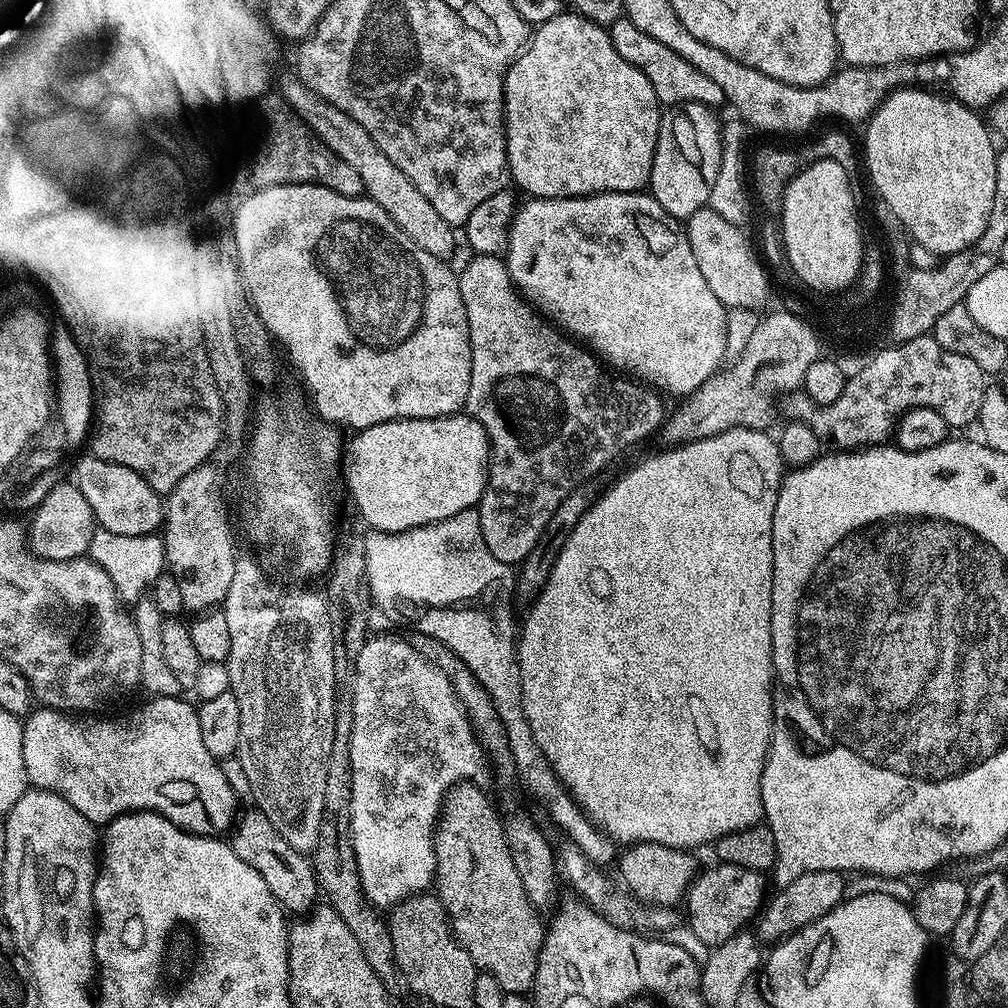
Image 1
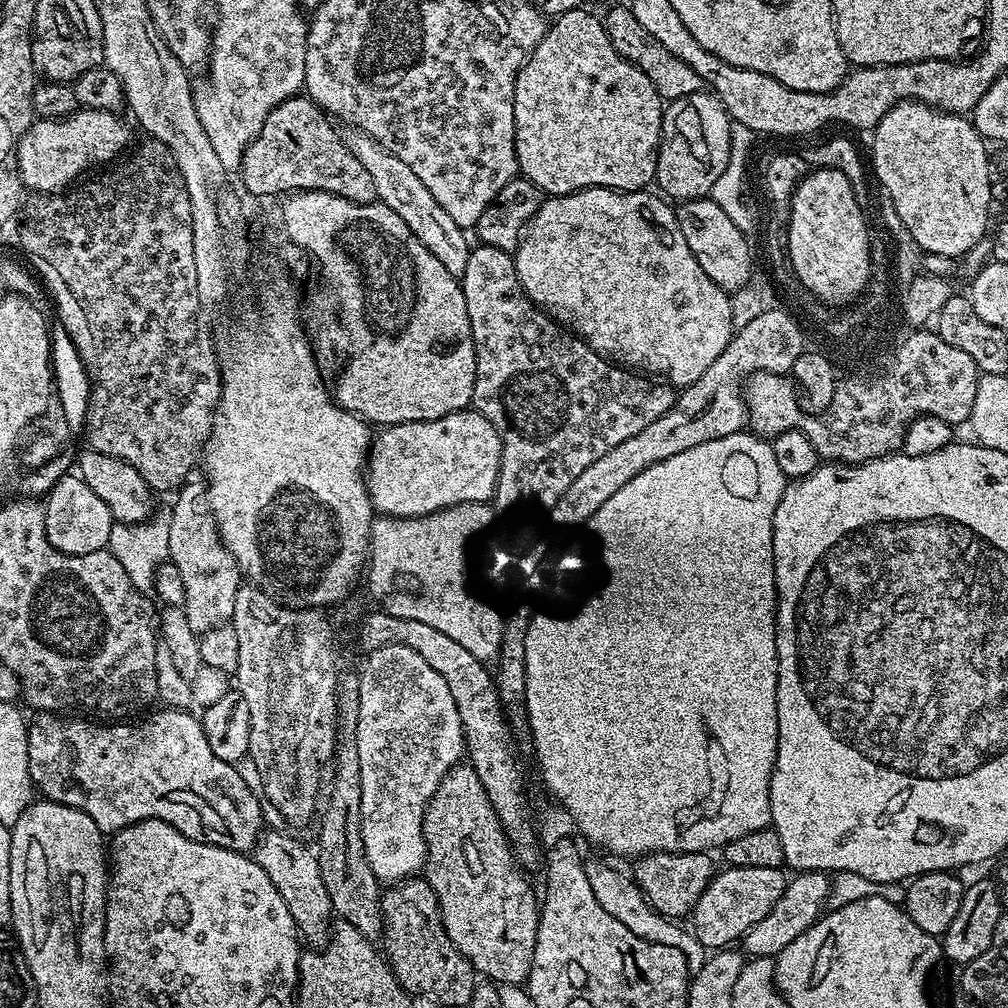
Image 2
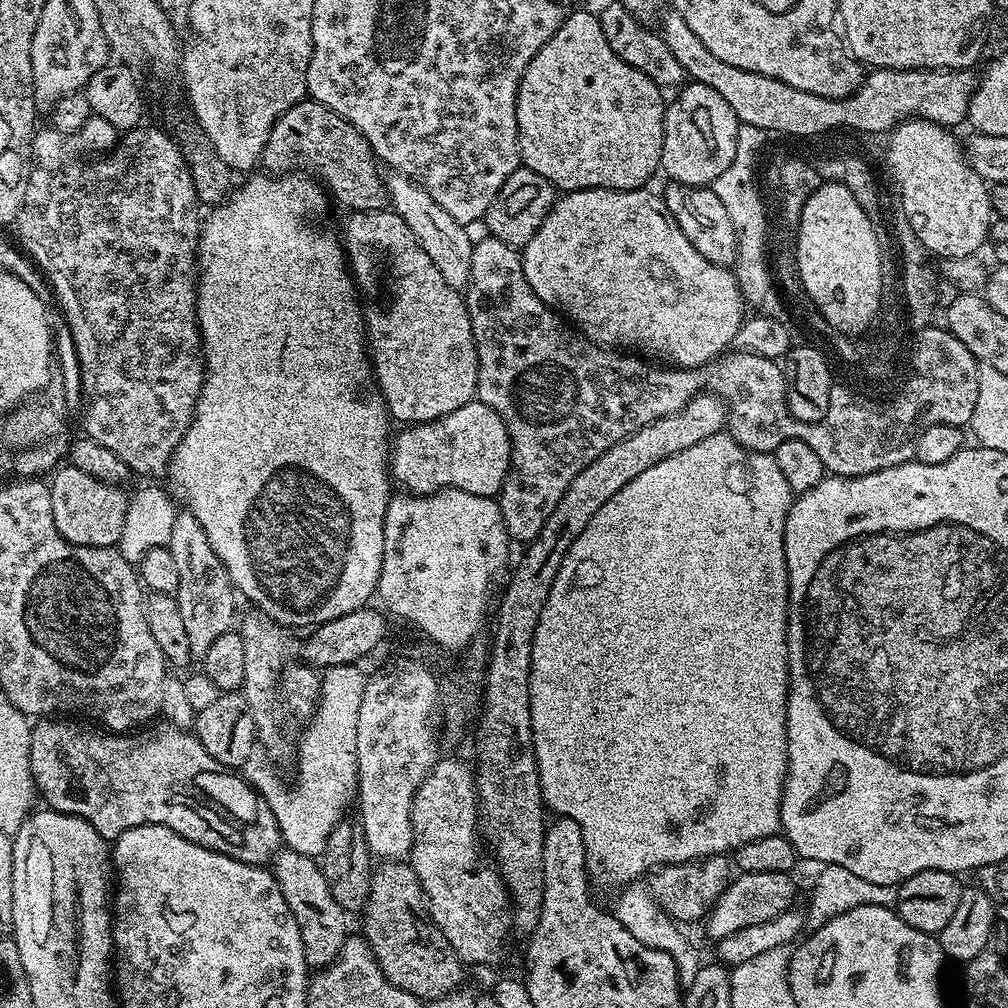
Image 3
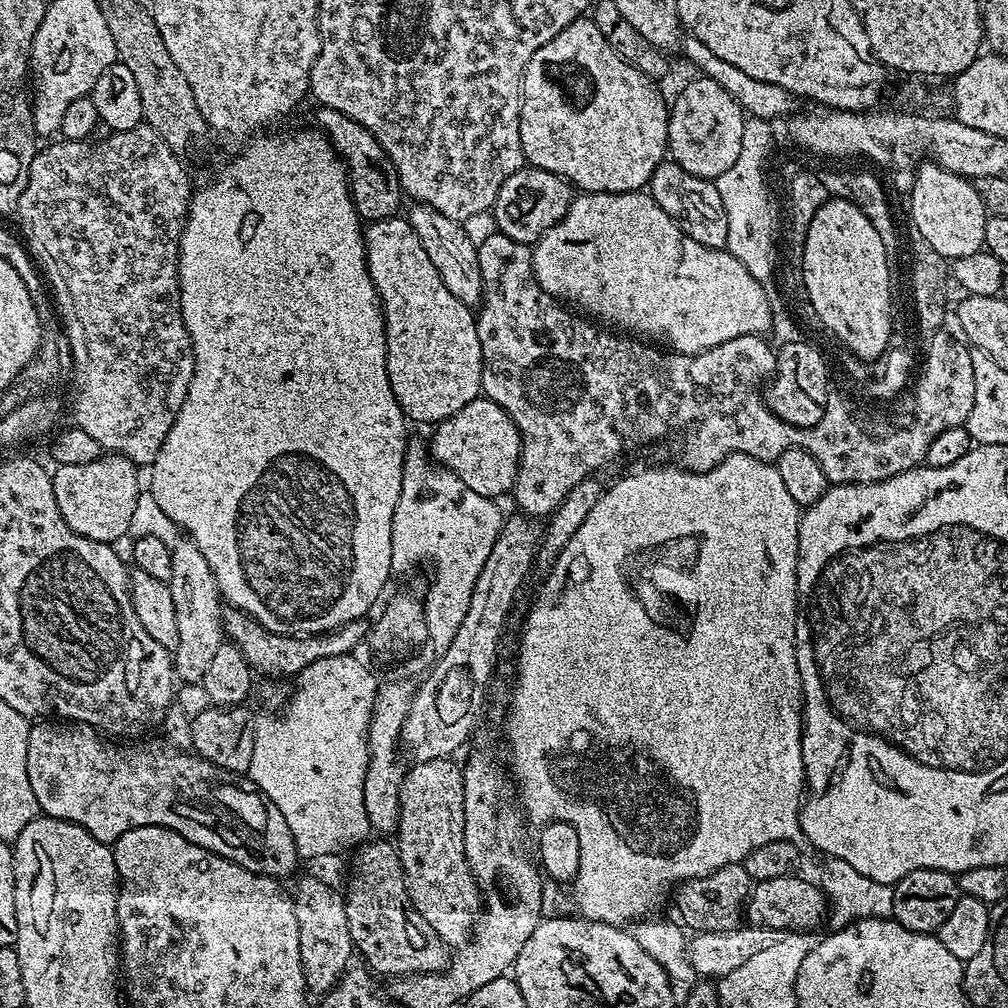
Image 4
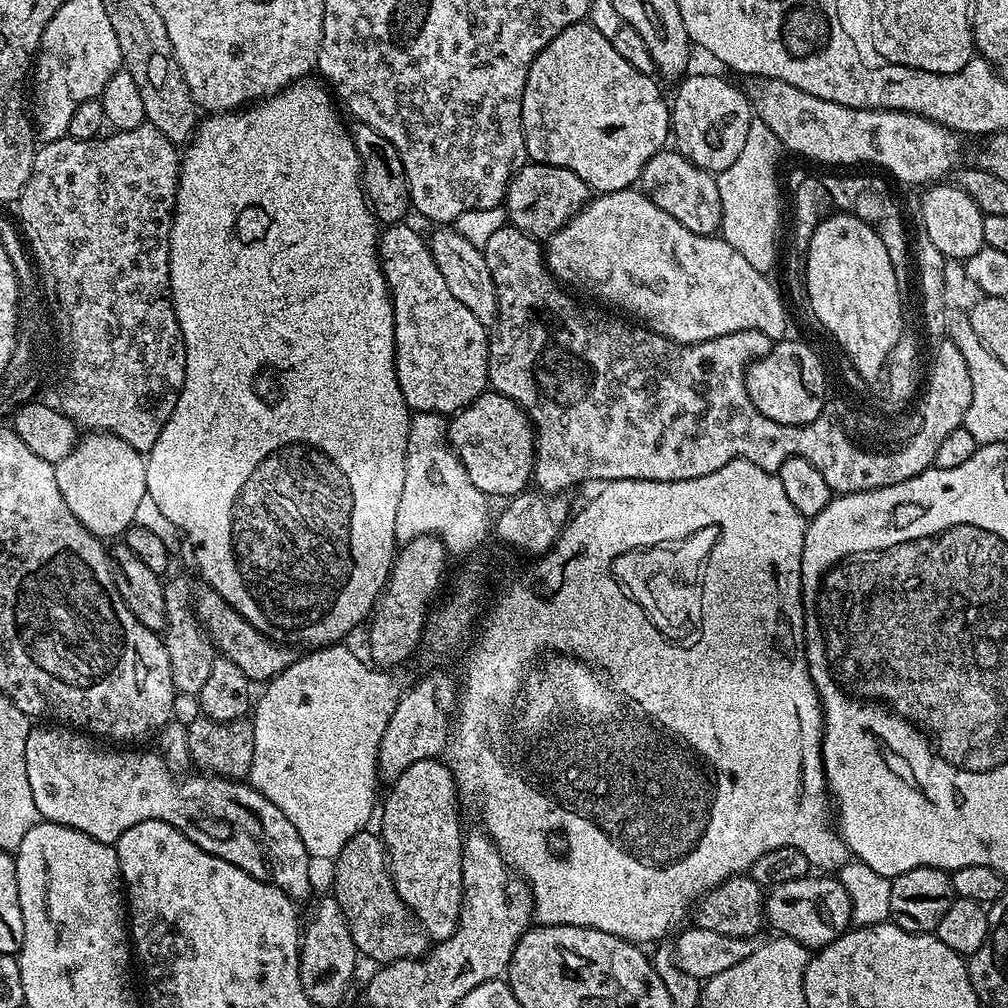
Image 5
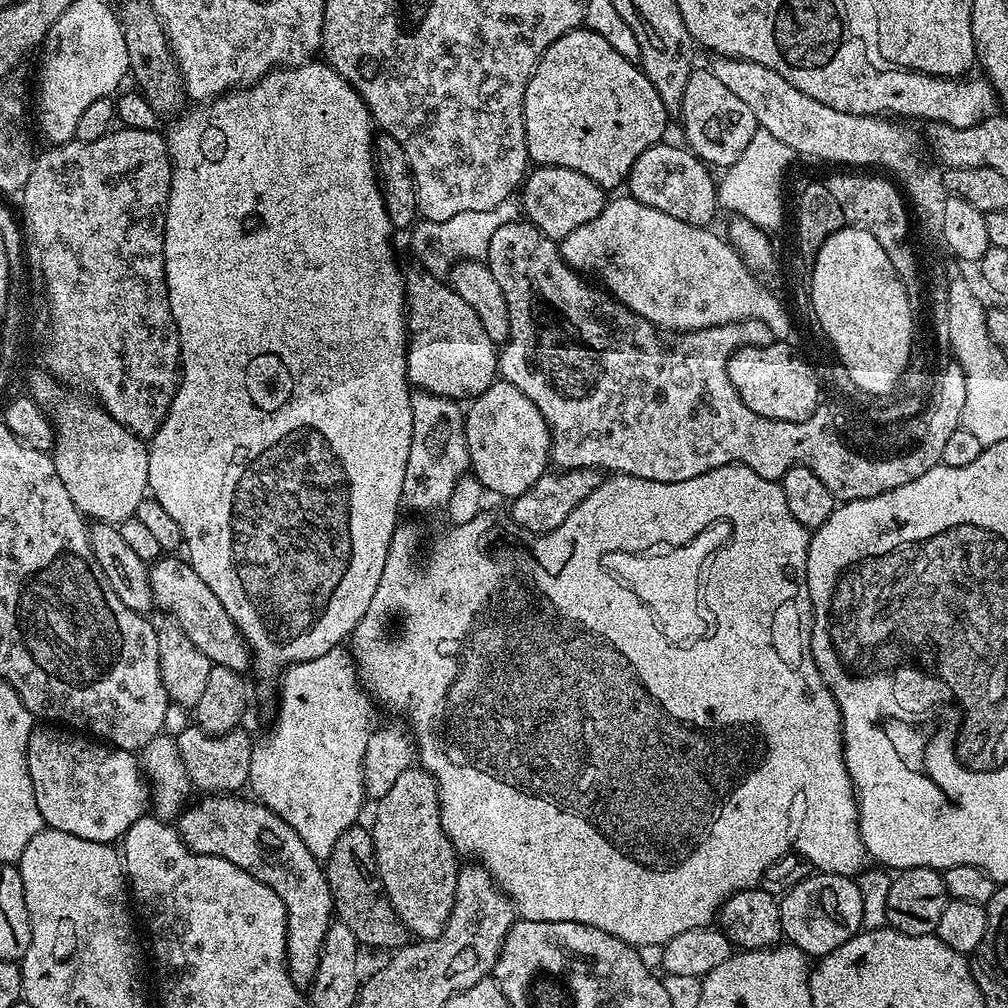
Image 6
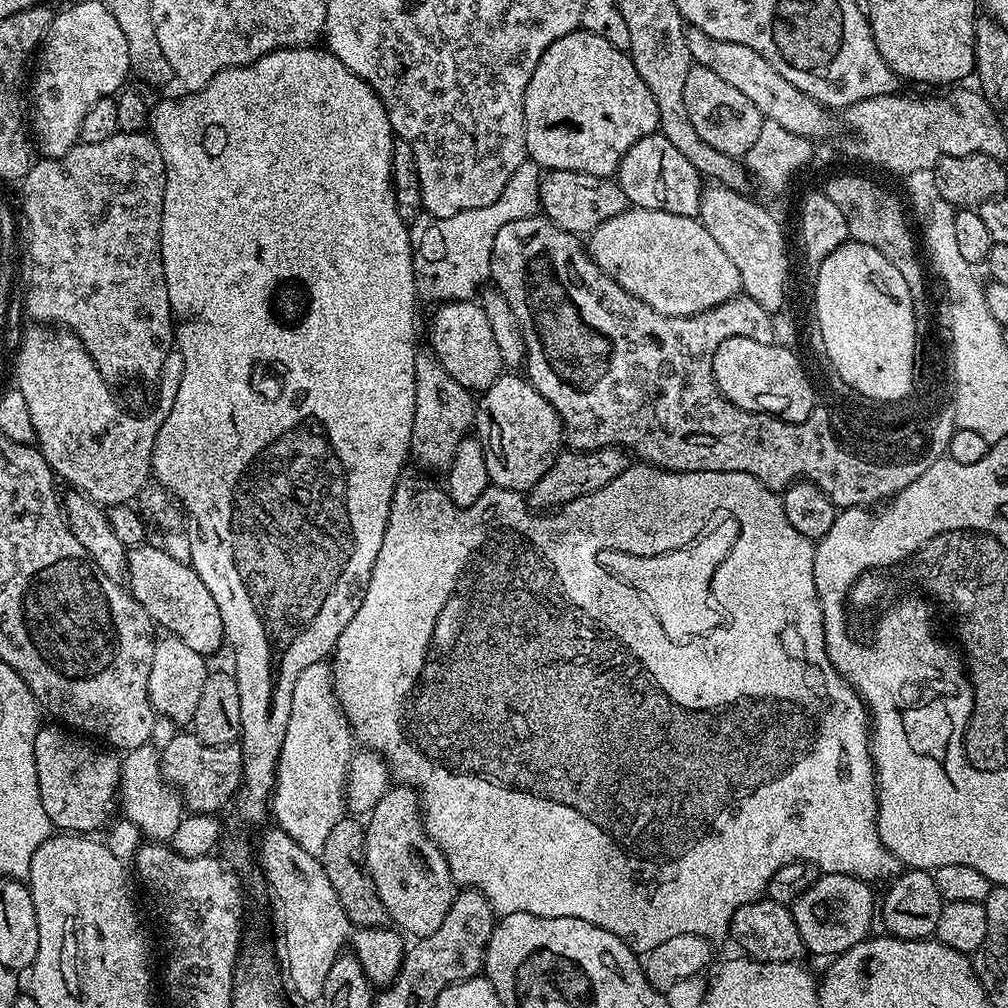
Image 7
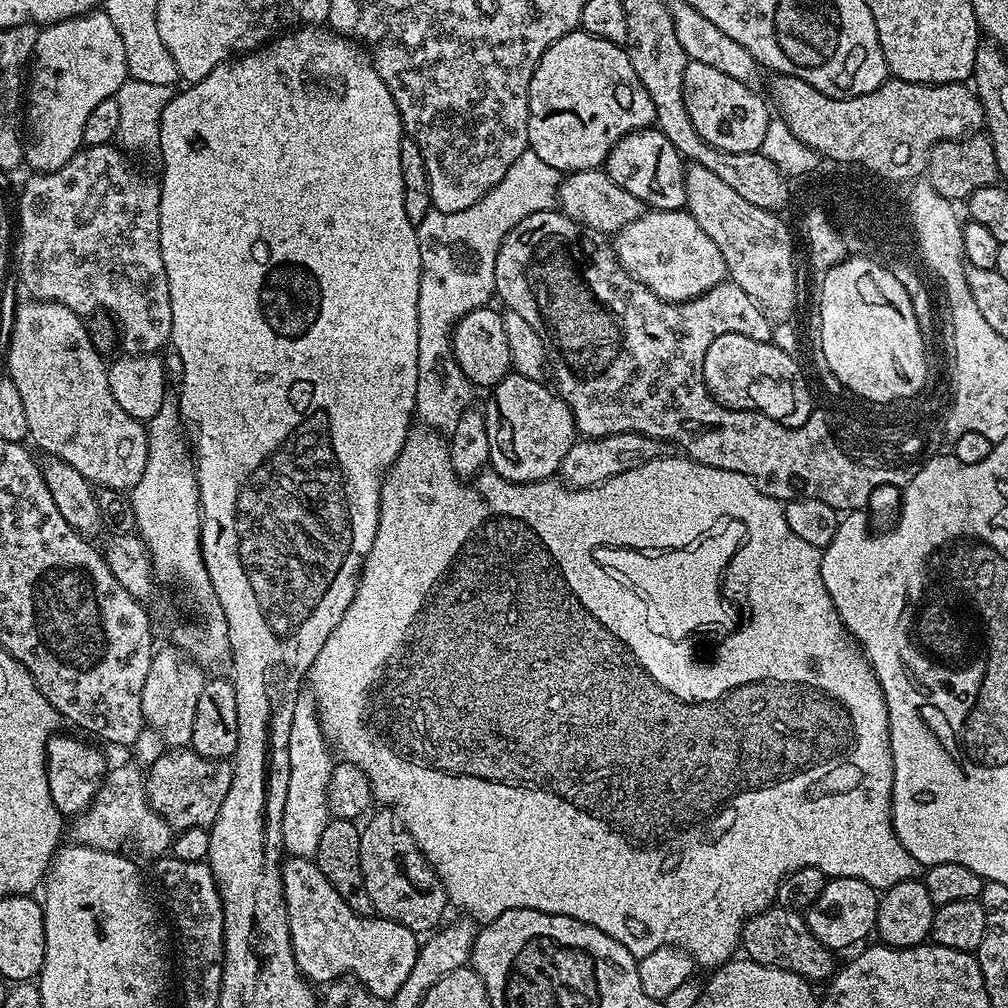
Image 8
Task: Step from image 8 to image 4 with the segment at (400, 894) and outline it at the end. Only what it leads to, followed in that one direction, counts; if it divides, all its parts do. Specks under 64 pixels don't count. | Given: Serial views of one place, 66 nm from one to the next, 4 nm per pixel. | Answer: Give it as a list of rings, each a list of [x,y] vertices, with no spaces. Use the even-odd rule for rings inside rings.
[[[455,759],[422,760],[413,763],[404,773],[400,787],[400,813],[396,819],[394,843],[400,853],[404,881],[412,899],[412,905],[434,926],[438,938],[449,949],[461,948],[472,938],[476,921],[482,911],[482,893],[476,885],[474,874],[466,862],[464,849],[464,774]]]

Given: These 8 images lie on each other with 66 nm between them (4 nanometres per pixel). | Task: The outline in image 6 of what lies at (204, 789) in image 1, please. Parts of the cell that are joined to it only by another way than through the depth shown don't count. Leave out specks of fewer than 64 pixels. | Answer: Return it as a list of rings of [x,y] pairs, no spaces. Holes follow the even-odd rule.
[[[60,726],[44,727],[48,728],[33,727],[28,739],[28,769],[32,793],[45,825],[78,838],[86,838],[90,842],[112,844],[119,841],[128,827],[138,822],[138,818],[150,808],[150,788],[142,775],[137,757],[131,752],[113,750],[108,746],[91,748],[87,735],[73,734]],[[208,794],[196,805],[185,807],[178,817],[178,831],[184,844],[191,852],[207,856],[221,856],[246,870],[258,882],[270,886],[286,906],[286,954],[288,955],[288,973],[294,986],[304,990],[311,985],[316,973],[316,963],[320,960],[320,947],[326,938],[328,928],[334,923],[334,909],[328,879],[324,876],[321,861],[306,850],[306,842],[294,834],[294,830],[278,814],[274,814],[255,798],[243,800],[240,794]]]

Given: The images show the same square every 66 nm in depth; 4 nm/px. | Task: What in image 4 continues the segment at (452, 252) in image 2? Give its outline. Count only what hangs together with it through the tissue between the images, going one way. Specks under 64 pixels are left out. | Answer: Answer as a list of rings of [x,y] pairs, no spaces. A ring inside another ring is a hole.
[[[413,203],[412,209],[406,212],[406,219],[411,224],[414,234],[418,234],[418,242],[426,249],[430,262],[434,262],[434,270],[446,282],[446,290],[458,298],[458,302],[469,306],[479,305],[484,298],[482,290],[482,270],[478,266],[478,245],[470,242],[464,232],[463,223],[459,220],[446,218],[446,214],[438,214],[429,204]]]

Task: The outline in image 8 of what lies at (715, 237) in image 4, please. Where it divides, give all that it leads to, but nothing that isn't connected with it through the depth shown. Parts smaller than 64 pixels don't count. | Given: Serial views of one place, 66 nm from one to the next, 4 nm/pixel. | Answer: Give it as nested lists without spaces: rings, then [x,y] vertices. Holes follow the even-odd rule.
[[[653,126],[626,134],[613,146],[606,161],[606,171],[622,190],[630,190],[649,209],[657,212],[679,212],[686,205],[684,185],[685,161],[680,152],[670,146],[670,138]]]

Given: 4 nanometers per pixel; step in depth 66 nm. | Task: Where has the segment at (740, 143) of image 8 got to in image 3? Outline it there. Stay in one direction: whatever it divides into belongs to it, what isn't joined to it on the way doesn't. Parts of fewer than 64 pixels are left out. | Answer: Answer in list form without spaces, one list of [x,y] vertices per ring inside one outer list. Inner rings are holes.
[[[688,82],[676,94],[664,110],[660,168],[669,176],[669,181],[695,188],[711,186],[718,174],[734,162],[741,123],[722,94],[718,94],[718,90],[710,90],[710,86]]]

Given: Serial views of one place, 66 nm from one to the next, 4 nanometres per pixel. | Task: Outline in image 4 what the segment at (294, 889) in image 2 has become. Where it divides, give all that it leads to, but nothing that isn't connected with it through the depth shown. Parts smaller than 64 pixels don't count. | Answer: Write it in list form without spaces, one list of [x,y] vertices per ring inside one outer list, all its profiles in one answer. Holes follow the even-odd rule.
[[[304,876],[296,884],[292,905],[298,918],[298,950],[304,987],[312,994],[326,994],[341,980],[353,963],[354,949],[350,926],[346,926],[344,897],[339,891],[336,893],[326,881],[319,880],[316,876]]]

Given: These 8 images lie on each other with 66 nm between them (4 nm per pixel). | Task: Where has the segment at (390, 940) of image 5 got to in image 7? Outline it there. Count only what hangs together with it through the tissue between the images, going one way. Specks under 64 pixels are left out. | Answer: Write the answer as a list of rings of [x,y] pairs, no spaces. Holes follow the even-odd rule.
[[[342,819],[334,830],[330,830],[318,859],[326,870],[326,878],[330,878],[330,886],[334,886],[334,894],[338,894],[338,902],[342,902],[342,910],[346,910],[346,918],[350,918],[350,922],[358,928],[378,928],[385,923],[386,913],[382,898],[378,898],[378,890],[374,890],[374,882],[364,867],[365,825],[356,820],[359,819]]]

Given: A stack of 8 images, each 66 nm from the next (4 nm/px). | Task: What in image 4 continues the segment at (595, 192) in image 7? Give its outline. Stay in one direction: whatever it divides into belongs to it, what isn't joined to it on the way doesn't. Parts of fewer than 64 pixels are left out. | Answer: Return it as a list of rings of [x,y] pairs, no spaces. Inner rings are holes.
[[[525,166],[520,168],[506,182],[502,182],[502,190],[498,190],[498,198],[490,209],[496,220],[496,230],[506,234],[506,238],[514,238],[514,242],[522,242],[529,246],[550,230],[570,210],[574,199],[574,189],[567,180],[550,170]]]

